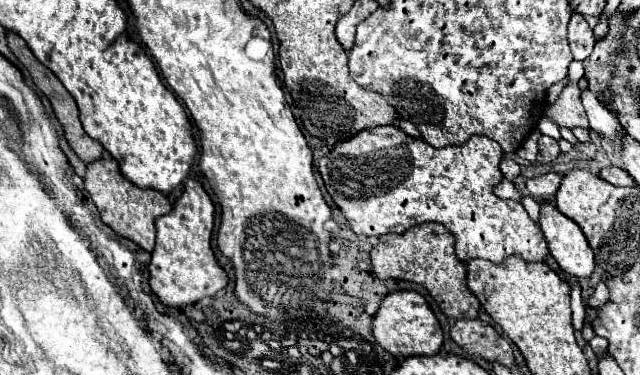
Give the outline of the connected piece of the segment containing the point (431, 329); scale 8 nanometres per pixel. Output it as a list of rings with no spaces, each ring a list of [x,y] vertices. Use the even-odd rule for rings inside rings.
[[[395,290],[385,296],[377,316],[373,318],[375,340],[393,356],[433,356],[441,350],[443,332],[441,326],[427,306],[425,298],[413,290]]]

